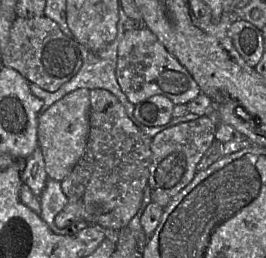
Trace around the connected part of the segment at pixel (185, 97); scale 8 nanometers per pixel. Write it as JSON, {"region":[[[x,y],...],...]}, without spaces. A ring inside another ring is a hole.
{"region":[[[145,26],[138,30],[125,31],[118,47],[116,78],[121,90],[133,105],[155,95],[167,97],[174,105],[187,104],[201,93],[189,71]]]}

